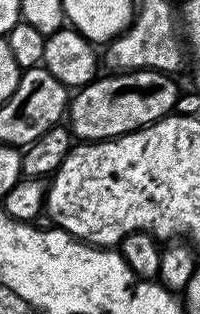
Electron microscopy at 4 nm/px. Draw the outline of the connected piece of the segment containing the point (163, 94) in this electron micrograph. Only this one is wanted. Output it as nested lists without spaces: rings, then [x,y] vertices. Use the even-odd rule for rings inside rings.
[[[112,71],[109,74],[109,77],[97,76],[88,85],[81,85],[71,94],[66,110],[66,125],[73,138],[80,140],[81,137],[82,140],[88,141],[87,143],[109,141],[112,137],[120,137],[124,133],[140,129],[156,120],[157,117],[166,117],[177,108],[176,100],[180,97],[180,89],[172,82],[173,78],[169,74],[163,71],[155,74],[156,97],[152,98],[148,98],[148,81],[144,78],[147,76],[136,71]]]

